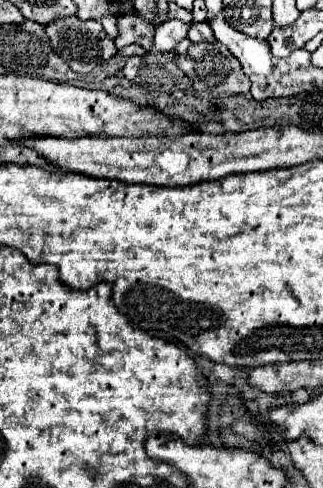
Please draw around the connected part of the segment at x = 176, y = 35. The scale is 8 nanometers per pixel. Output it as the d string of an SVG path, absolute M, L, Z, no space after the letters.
M168 19L160 27L156 27L154 49L162 51L162 53L174 51L176 43L180 43L188 35L188 29L190 29L190 23L182 23L178 19Z

